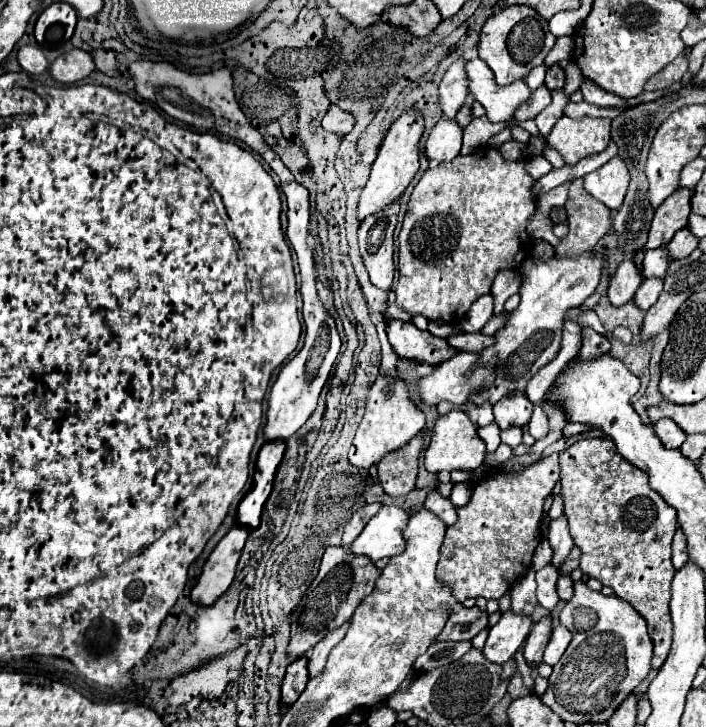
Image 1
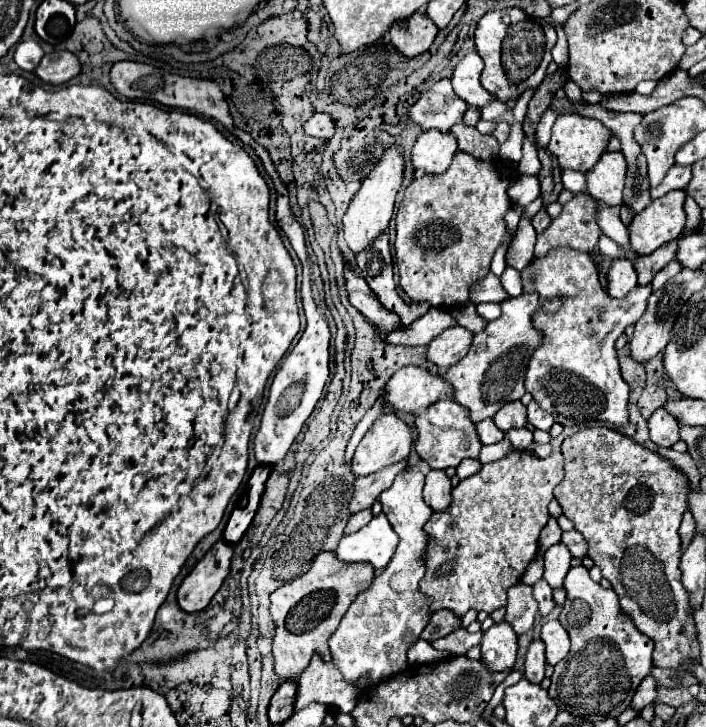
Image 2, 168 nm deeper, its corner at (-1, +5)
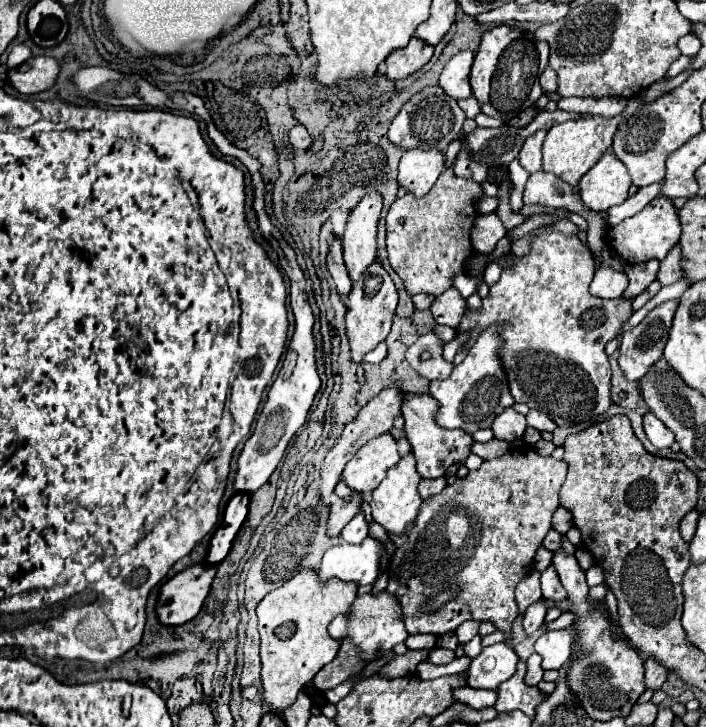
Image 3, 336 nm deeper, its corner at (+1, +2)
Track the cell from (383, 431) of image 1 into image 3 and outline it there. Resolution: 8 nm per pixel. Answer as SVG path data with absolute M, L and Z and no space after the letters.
M390 432L366 442L346 464L342 480L356 492L370 494L384 478L386 472L400 460L398 444Z

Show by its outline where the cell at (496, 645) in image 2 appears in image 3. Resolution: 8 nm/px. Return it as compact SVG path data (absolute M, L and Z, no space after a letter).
M504 642L482 648L468 668L468 686L496 690L504 680L516 672L518 656Z

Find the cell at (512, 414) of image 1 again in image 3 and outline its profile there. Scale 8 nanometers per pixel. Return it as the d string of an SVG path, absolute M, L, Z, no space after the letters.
M506 408L502 414L496 416L496 420L492 424L492 432L494 432L494 438L514 442L514 440L522 438L526 426L528 424L522 414L518 414L514 408Z

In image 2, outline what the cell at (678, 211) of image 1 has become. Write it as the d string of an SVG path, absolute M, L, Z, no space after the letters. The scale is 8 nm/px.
M670 191L660 199L654 199L644 211L640 211L628 225L630 247L638 255L650 255L660 245L678 239L684 231L684 191Z

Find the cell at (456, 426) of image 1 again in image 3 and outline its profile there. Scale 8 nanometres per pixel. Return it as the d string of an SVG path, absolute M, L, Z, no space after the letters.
M408 396L402 404L402 416L406 420L406 436L412 446L412 454L416 456L416 468L422 478L440 478L452 464L462 464L470 456L470 448L474 438L466 432L446 430L434 424L434 412L438 412L438 400L432 396Z

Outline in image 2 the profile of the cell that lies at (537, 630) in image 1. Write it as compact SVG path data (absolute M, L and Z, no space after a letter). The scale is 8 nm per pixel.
M540 639L532 641L526 653L526 663L524 663L524 677L528 681L540 683L544 679L544 667L546 667L546 657L544 657L544 643Z

